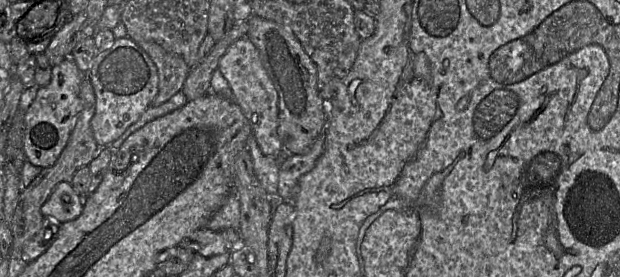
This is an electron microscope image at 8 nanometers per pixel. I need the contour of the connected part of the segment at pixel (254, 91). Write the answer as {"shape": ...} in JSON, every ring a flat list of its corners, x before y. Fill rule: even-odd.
{"shape":[[248,37,233,42,220,58,218,70,227,80,236,102,248,119,261,152,269,157,278,158,283,154,283,147,277,134,278,93,264,68,256,46]]}

